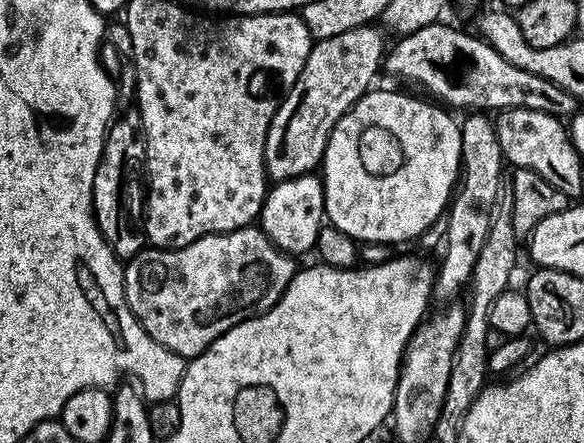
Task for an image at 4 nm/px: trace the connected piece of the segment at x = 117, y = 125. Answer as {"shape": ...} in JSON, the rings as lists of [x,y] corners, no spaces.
{"shape":[[[129,107],[129,110],[120,117],[121,114],[110,124],[105,135],[103,155],[99,159],[93,184],[93,214],[103,239],[109,244],[114,255],[124,263],[130,261],[143,248],[139,233],[137,238],[136,231],[129,226],[129,217],[125,214],[124,203],[121,202],[121,188],[124,187],[125,176],[129,173],[129,161],[141,163],[145,160],[145,128],[141,112],[136,107]]]}

